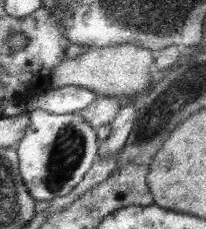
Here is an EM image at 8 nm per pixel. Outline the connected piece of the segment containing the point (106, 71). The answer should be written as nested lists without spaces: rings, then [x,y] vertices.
[[[120,44],[114,46],[98,47],[84,49],[74,58],[62,60],[60,64],[55,65],[49,73],[49,80],[52,87],[76,86],[90,90],[98,96],[116,96],[122,100],[132,99],[134,93],[139,93],[148,85],[150,73],[148,67],[154,63],[150,50],[134,44]]]

